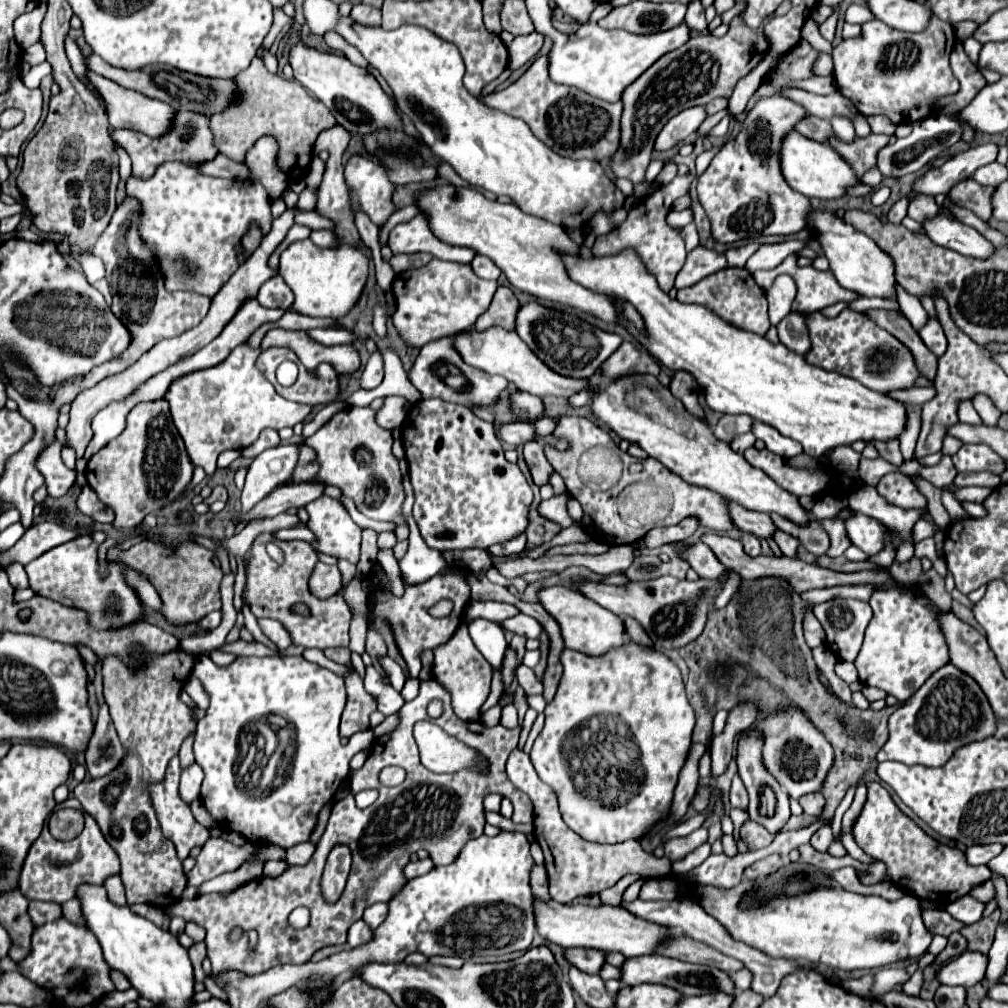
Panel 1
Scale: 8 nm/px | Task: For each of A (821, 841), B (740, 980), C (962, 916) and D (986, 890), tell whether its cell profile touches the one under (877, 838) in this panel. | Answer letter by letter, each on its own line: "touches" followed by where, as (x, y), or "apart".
A: apart
B: apart
C: touches (957, 898)
D: touches (979, 884)

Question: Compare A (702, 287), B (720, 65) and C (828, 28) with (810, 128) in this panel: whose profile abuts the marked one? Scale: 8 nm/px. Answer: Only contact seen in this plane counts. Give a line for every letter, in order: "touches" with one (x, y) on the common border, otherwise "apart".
A: apart
B: apart
C: apart

